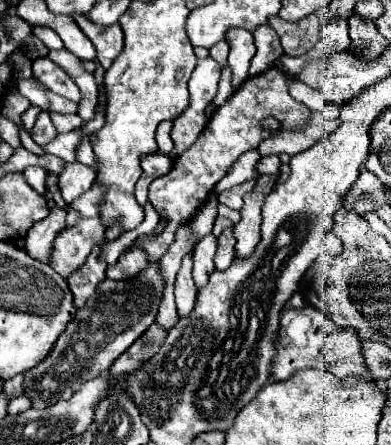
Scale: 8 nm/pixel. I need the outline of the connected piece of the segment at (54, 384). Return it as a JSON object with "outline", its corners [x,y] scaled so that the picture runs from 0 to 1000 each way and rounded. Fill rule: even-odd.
{"outline":[[[407,587],[381,591],[371,609],[335,627],[263,627],[243,649],[243,663],[228,667],[217,690],[197,699],[197,712],[146,762],[125,802],[64,838],[59,883],[79,888],[79,915],[120,919],[146,901],[182,897],[217,856],[269,838],[289,811],[320,793],[320,784],[330,784],[330,775],[340,775],[381,730],[391,730],[417,654],[422,627],[412,618]]]}

